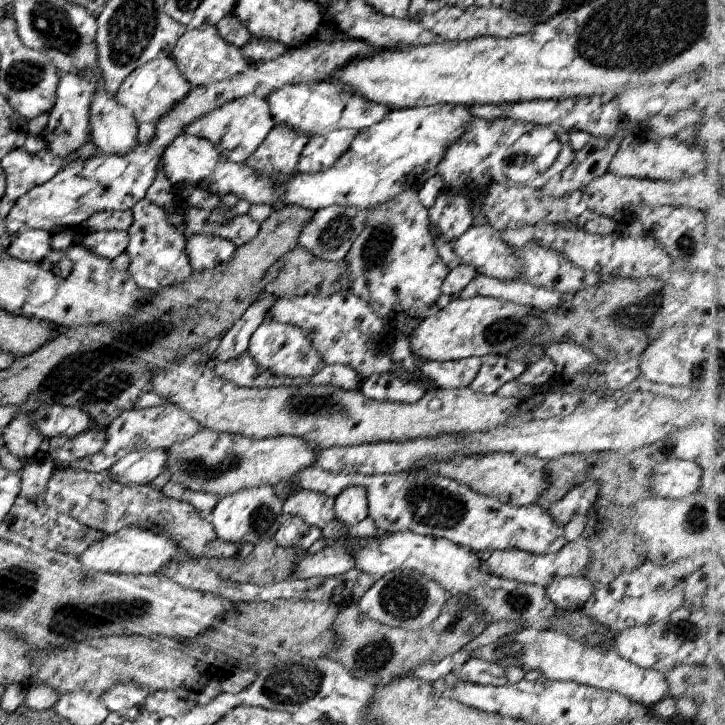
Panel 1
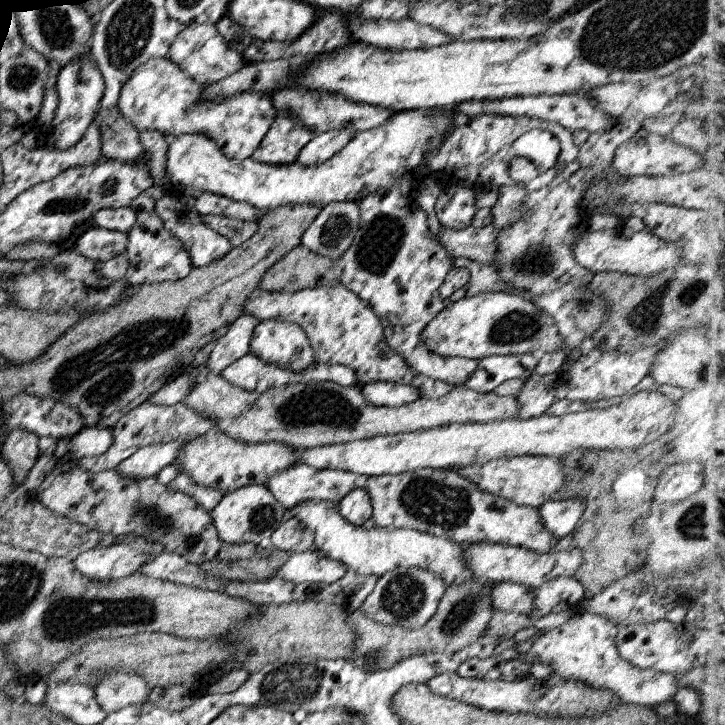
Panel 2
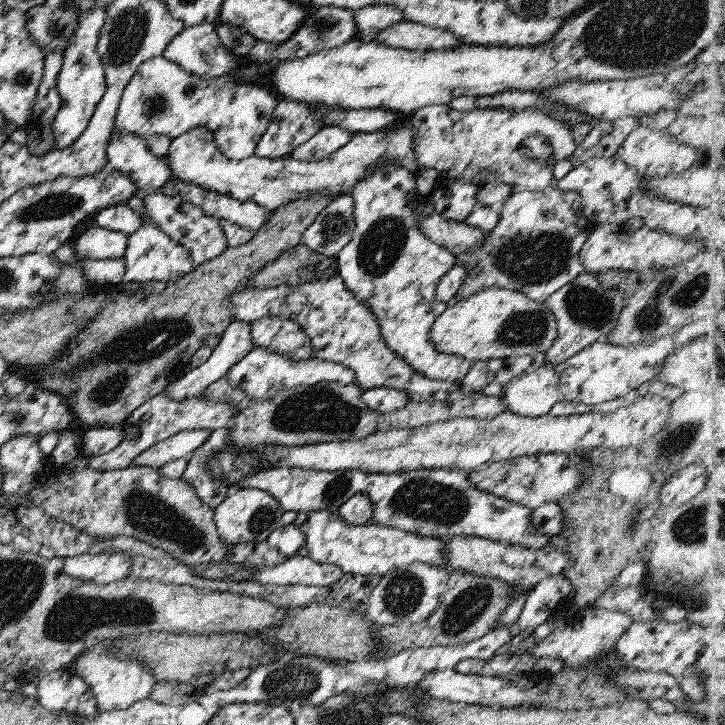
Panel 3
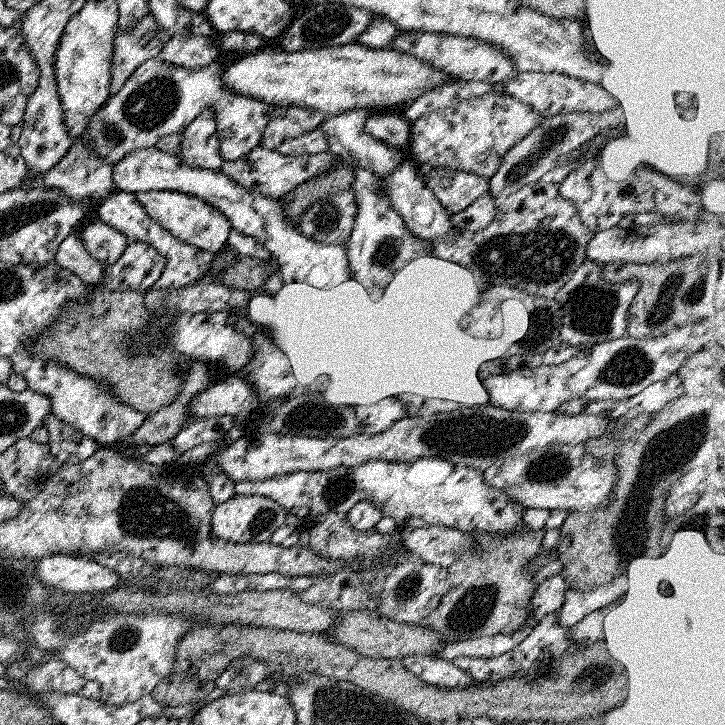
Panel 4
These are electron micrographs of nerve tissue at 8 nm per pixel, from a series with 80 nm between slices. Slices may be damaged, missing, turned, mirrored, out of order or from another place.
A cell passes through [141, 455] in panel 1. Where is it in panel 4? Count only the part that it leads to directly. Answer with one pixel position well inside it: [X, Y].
[211, 430]

